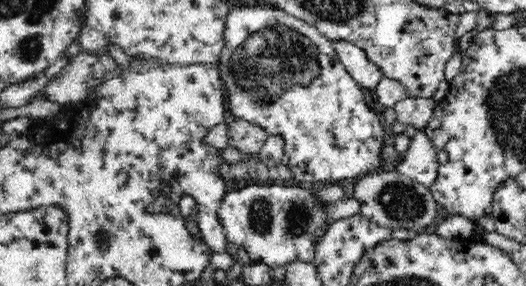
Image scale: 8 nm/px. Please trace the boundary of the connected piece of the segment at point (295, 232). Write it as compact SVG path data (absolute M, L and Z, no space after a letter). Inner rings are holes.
M277 181L269 187L247 184L235 192L225 193L216 210L224 233L225 252L235 261L243 258L249 263L267 262L274 268L296 260L312 261L316 250L312 237L325 217L312 192Z

